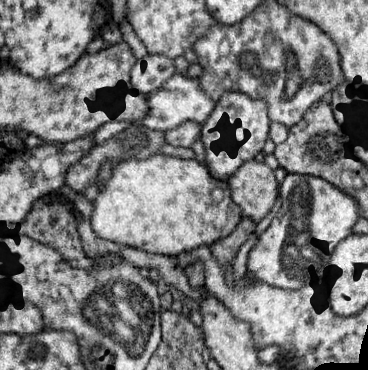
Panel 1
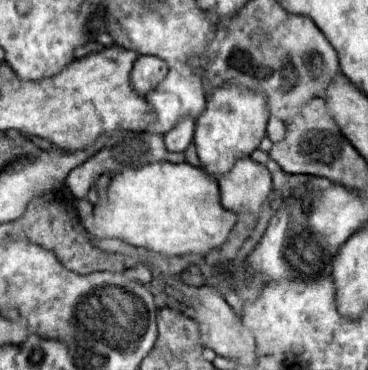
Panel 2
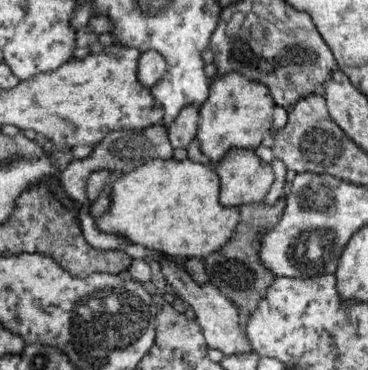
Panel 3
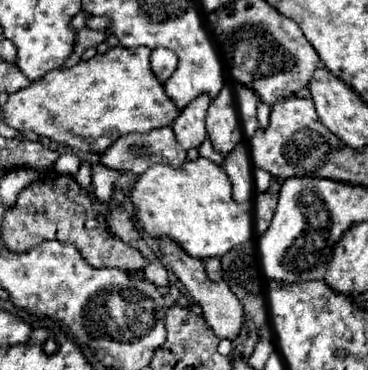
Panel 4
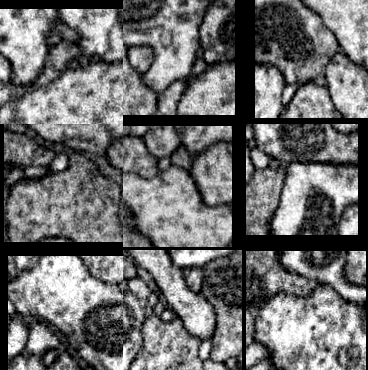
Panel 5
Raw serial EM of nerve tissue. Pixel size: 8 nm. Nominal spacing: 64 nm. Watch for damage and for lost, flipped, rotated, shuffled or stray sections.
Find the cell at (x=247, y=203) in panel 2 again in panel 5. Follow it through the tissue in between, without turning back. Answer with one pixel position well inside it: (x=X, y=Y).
(x=221, y=172)

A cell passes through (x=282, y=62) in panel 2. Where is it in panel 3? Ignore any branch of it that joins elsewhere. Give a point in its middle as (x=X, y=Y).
(x=284, y=50)

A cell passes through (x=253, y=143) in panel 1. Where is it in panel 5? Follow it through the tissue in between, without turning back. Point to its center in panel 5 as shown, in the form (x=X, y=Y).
(x=227, y=97)

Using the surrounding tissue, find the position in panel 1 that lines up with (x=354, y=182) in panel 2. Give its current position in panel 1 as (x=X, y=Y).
(x=352, y=182)

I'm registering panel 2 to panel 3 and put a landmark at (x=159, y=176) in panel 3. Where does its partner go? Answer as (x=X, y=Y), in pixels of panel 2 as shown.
(x=157, y=180)

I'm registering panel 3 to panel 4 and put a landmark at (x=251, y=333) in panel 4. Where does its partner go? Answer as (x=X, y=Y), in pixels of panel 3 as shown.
(x=241, y=339)

